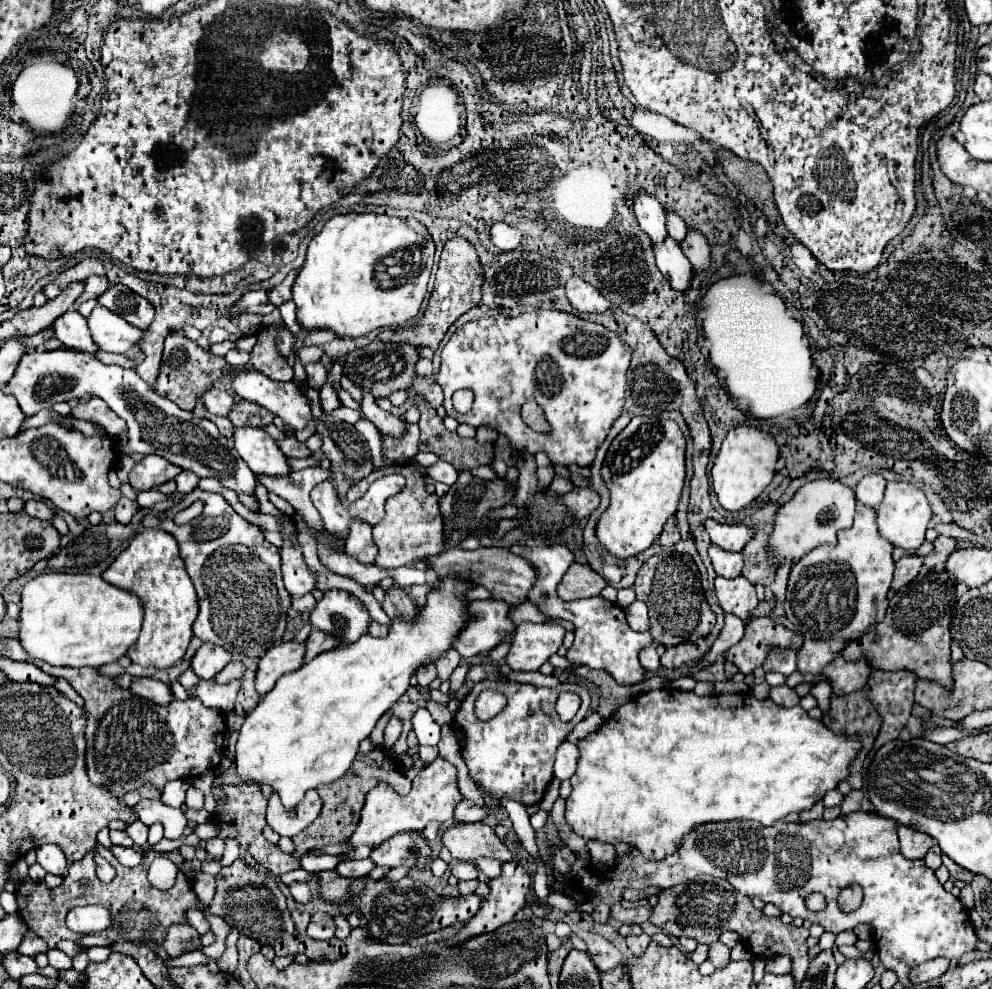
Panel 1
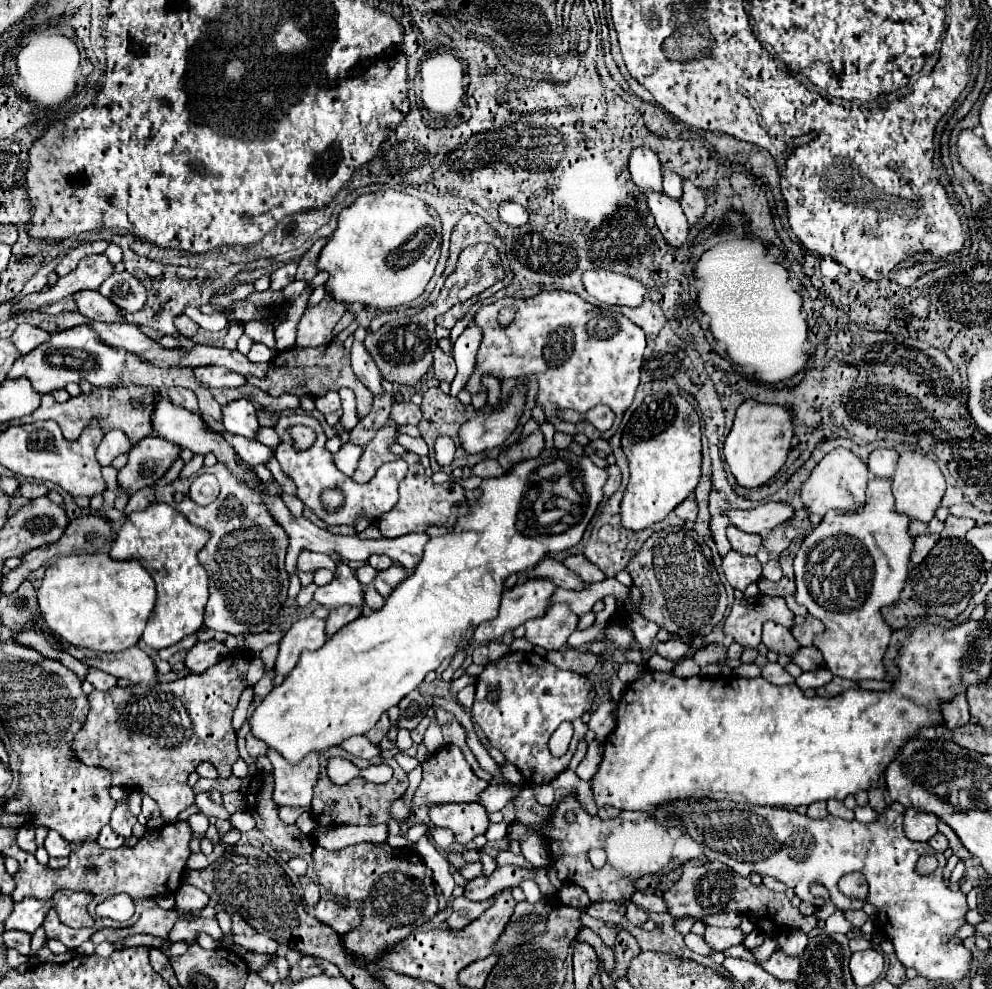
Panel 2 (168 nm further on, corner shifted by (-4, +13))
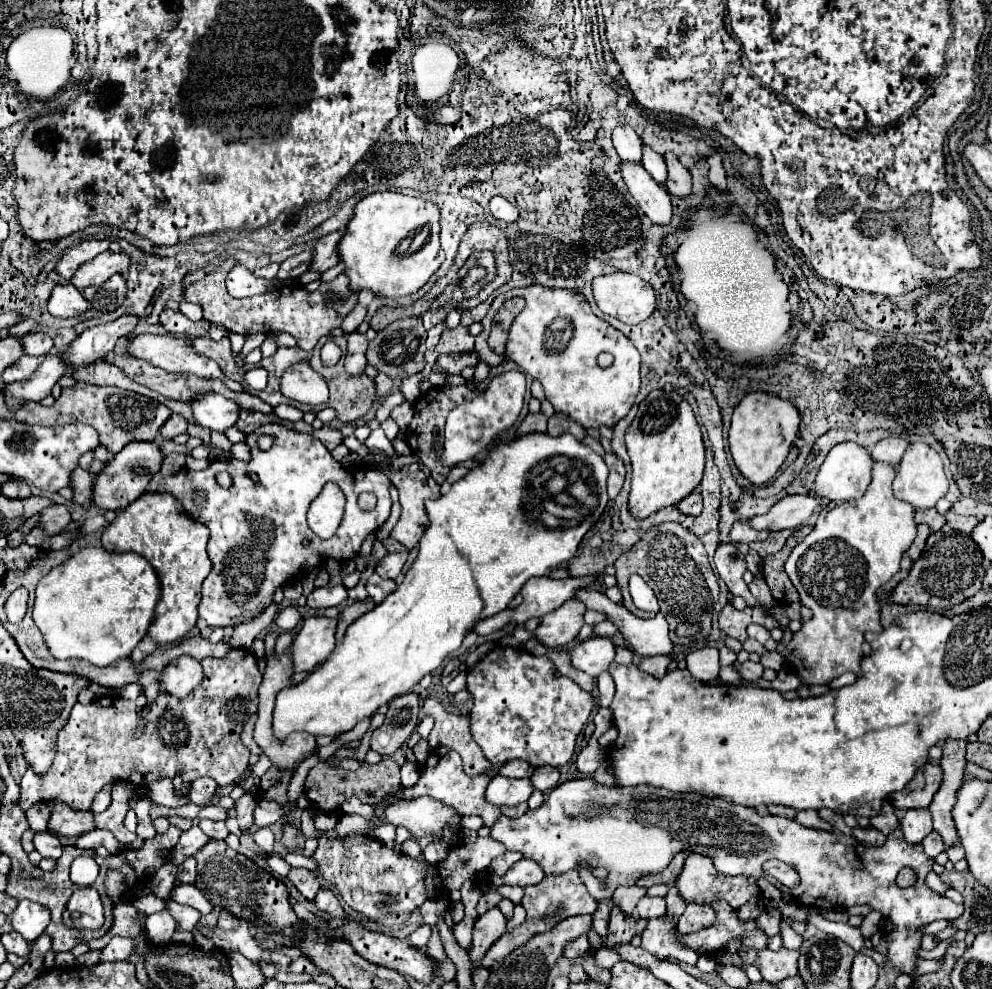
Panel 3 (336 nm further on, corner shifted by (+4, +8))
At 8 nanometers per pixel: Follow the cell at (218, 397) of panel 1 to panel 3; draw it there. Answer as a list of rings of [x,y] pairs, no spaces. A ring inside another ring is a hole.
[[[139,334],[139,336],[129,336],[127,338],[127,354],[131,354],[133,358],[141,358],[141,360],[147,360],[149,364],[153,366],[159,366],[167,372],[175,372],[175,374],[197,374],[197,376],[203,376],[203,378],[219,378],[227,384],[227,388],[231,388],[233,392],[243,392],[243,386],[235,380],[229,380],[221,368],[217,366],[215,360],[203,356],[203,354],[197,354],[195,348],[191,344],[187,344],[189,340],[187,338],[177,338],[177,336],[157,336],[157,334]]]

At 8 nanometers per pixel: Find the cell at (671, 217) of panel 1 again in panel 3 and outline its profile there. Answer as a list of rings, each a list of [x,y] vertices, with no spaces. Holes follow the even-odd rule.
[[[643,146],[643,166],[645,170],[655,178],[655,182],[659,182],[661,186],[665,184],[667,180],[667,166],[665,166],[665,160],[661,154],[657,154],[653,148],[649,146]]]

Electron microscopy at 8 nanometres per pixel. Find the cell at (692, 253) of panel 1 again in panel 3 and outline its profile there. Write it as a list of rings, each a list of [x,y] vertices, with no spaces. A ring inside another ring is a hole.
[[[665,154],[667,162],[667,190],[675,196],[689,196],[691,192],[691,174],[689,170],[675,158],[675,154]]]

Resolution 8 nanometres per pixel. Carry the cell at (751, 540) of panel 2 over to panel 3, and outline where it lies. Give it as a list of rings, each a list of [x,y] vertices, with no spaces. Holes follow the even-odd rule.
[[[737,520],[731,528],[731,540],[737,544],[751,544],[755,540],[765,540],[771,532],[769,530],[755,530],[749,526],[749,520]]]

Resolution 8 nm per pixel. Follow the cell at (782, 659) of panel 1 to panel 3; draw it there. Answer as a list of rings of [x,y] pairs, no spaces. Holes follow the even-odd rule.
[[[751,624],[751,626],[747,626],[747,634],[749,634],[751,638],[759,640],[759,642],[769,650],[769,652],[773,652],[773,650],[777,648],[777,642],[771,638],[769,630],[763,628],[763,626],[759,626],[759,624]]]

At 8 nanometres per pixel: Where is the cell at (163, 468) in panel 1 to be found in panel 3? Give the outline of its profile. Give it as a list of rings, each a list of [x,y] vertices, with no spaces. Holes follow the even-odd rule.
[[[131,442],[127,444],[119,454],[115,454],[109,462],[105,462],[105,468],[95,474],[93,480],[93,504],[101,510],[123,510],[131,502],[135,502],[145,490],[149,480],[159,472],[163,462],[163,454],[157,446],[157,442]]]

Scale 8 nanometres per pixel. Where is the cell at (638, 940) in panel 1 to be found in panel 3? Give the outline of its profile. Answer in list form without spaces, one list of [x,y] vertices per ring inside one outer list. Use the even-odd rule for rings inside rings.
[[[619,886],[613,894],[613,904],[619,906],[625,914],[633,914],[637,902],[645,896],[645,888],[639,888],[639,886]]]

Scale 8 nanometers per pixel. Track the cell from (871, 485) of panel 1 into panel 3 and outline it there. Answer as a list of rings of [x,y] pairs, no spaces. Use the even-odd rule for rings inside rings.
[[[887,436],[871,448],[871,456],[875,458],[875,462],[899,464],[907,446],[909,446],[909,440],[905,440],[901,436]]]

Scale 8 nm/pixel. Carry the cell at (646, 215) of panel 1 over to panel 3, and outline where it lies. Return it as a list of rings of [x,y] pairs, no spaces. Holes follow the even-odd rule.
[[[621,124],[613,130],[613,146],[621,160],[641,162],[641,138],[629,124]]]

